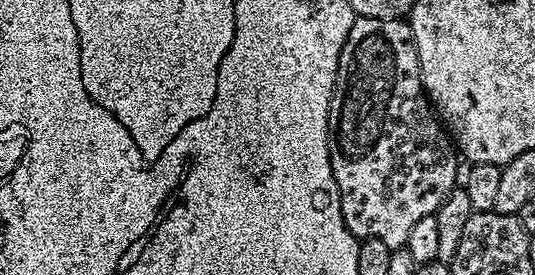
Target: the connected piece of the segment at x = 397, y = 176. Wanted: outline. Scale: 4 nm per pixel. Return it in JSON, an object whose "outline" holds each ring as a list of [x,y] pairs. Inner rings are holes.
{"outline":[[[364,16],[358,17],[353,26],[347,30],[347,37],[339,50],[339,69],[337,70],[337,78],[331,89],[331,109],[329,110],[329,130],[331,131],[331,178],[337,182],[339,187],[339,215],[345,222],[348,233],[358,238],[360,241],[368,240],[369,238],[381,238],[381,242],[385,242],[385,246],[389,246],[392,250],[402,248],[407,243],[409,238],[409,230],[413,230],[413,226],[417,226],[417,222],[421,222],[421,218],[426,216],[434,216],[435,211],[445,202],[445,198],[457,187],[458,178],[461,176],[461,168],[459,172],[459,164],[461,165],[460,157],[457,155],[456,145],[453,143],[452,137],[449,135],[446,127],[441,123],[432,103],[427,99],[427,93],[423,90],[423,79],[421,78],[421,66],[417,58],[417,46],[415,39],[411,33],[411,25],[406,19],[402,20],[386,20],[385,18],[365,18]]]}

